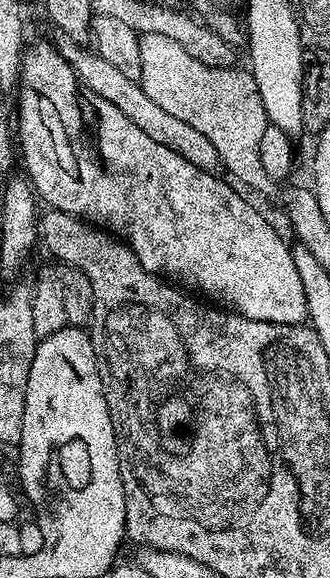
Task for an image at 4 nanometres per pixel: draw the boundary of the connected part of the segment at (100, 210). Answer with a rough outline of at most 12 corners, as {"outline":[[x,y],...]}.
{"outline":[[22,56],[47,208],[256,321],[307,322],[294,251],[217,174]]}

